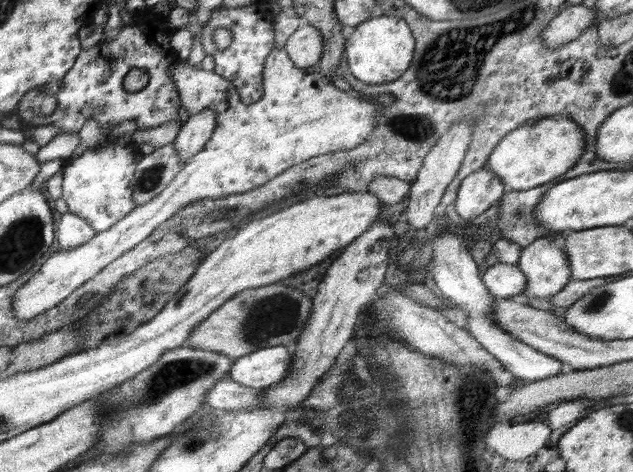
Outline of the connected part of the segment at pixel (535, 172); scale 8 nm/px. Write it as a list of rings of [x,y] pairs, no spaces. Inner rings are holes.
[[[567,116],[544,117],[531,126],[522,125],[516,130],[510,131],[494,147],[493,154],[489,156],[489,161],[484,168],[490,169],[506,186],[511,186],[514,191],[530,190],[530,188],[542,186],[546,182],[566,174],[582,158],[585,148],[585,132],[577,121]]]

